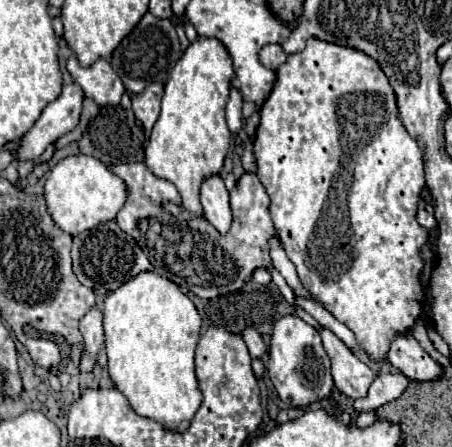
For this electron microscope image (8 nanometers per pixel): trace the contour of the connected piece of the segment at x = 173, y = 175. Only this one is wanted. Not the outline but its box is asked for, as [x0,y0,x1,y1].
[145,36,235,220]

